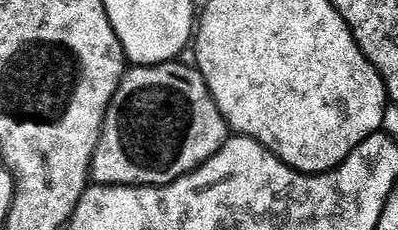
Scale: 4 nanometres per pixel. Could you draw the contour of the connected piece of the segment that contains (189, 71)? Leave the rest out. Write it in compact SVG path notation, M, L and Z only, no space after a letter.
M166 63L163 65L142 65L133 67L126 72L121 78L121 85L115 91L115 95L111 99L111 103L105 112L105 122L101 128L101 142L95 147L95 155L93 156L93 168L91 177L98 185L135 185L138 187L156 187L158 185L169 185L172 181L185 177L194 169L205 165L215 154L225 146L225 142L231 136L229 124L225 122L225 117L219 111L219 107L215 103L215 99L211 95L211 91L207 87L207 83L203 79L203 75L192 64L177 65L181 63Z

